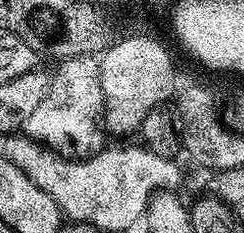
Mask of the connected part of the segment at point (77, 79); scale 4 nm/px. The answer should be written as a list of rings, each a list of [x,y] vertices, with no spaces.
[[[94,55],[66,57],[60,62],[57,70],[52,70],[49,79],[49,90],[43,95],[43,103],[31,111],[26,119],[23,132],[26,137],[45,146],[60,157],[74,161],[83,161],[87,157],[106,148],[106,130],[103,128],[105,100],[101,82],[101,63]]]

